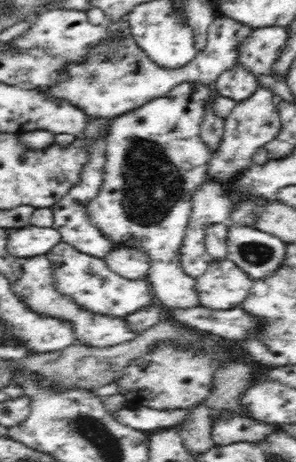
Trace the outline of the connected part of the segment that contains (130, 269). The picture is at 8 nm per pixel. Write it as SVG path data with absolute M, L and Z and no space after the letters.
M136 247L113 248L104 260L111 271L125 279L143 279L148 275L147 254Z

